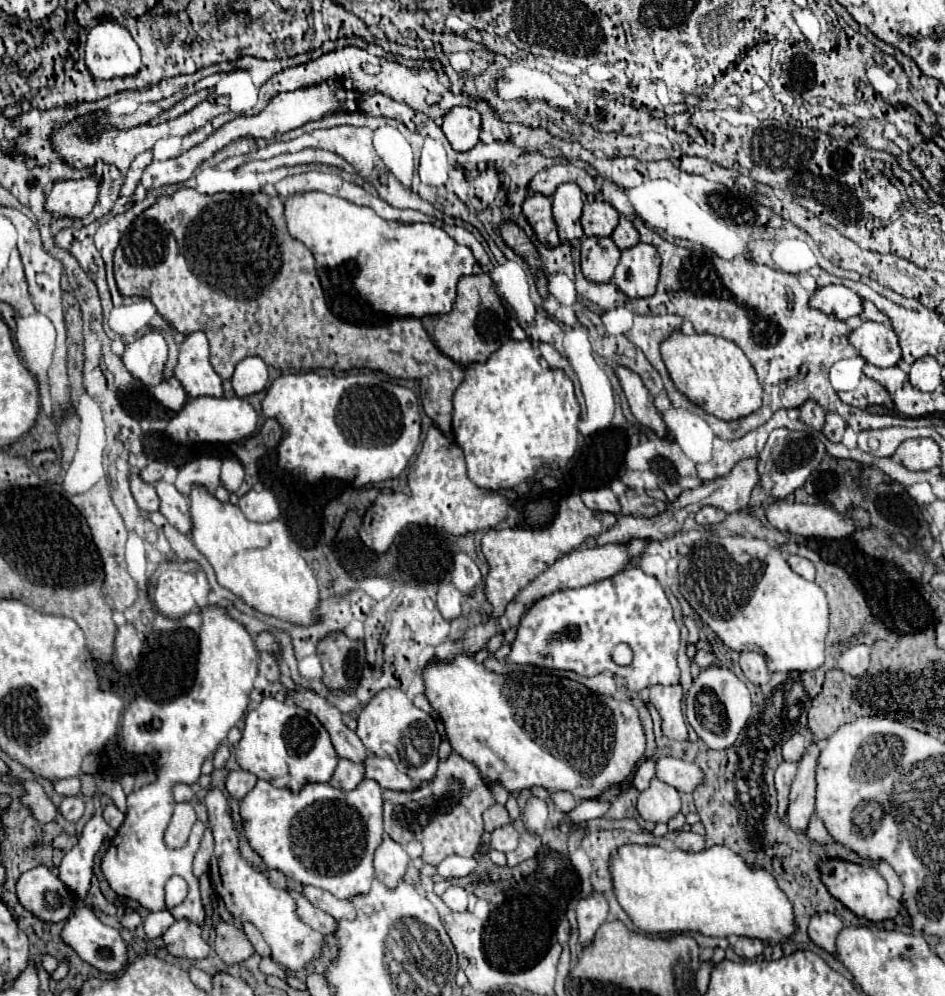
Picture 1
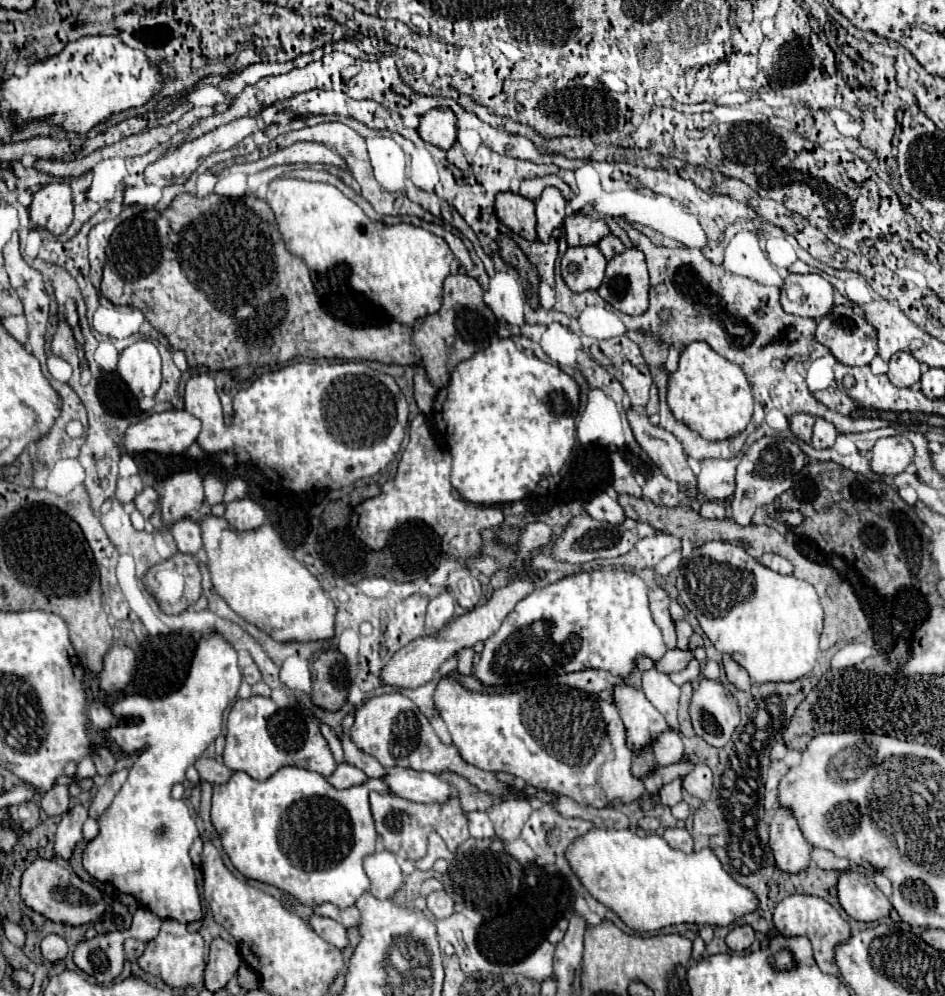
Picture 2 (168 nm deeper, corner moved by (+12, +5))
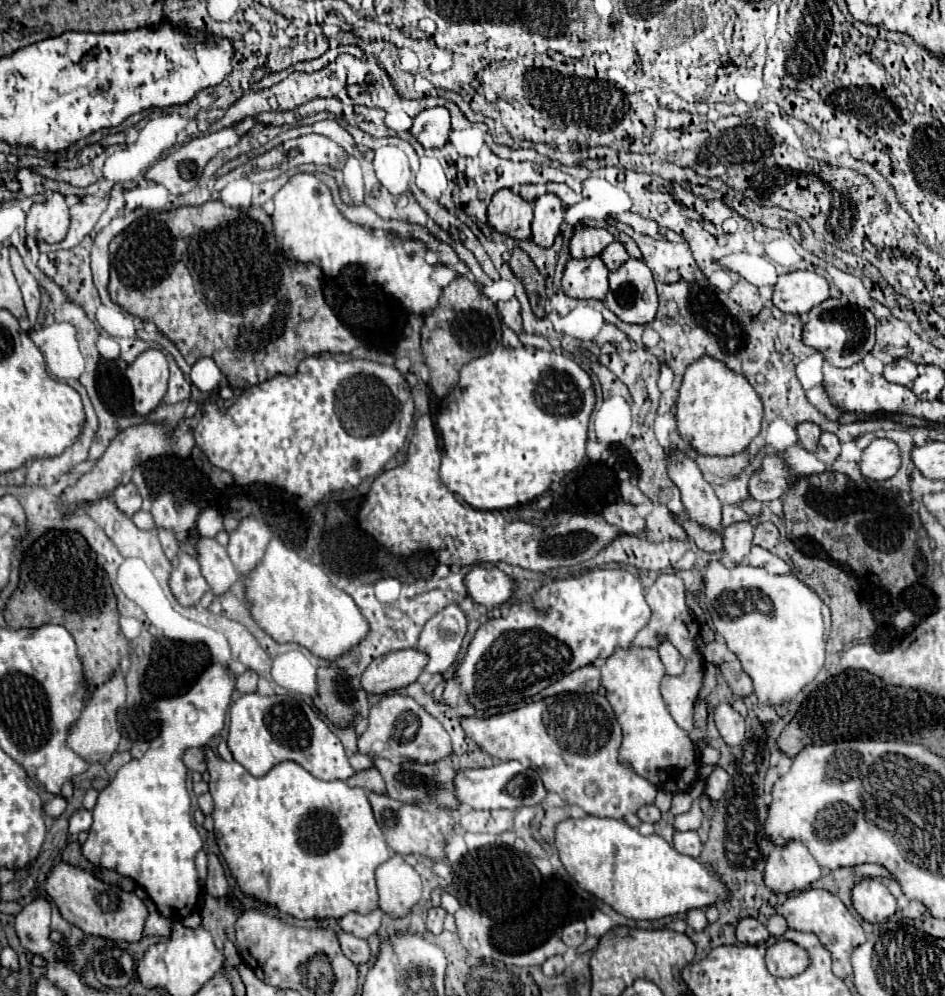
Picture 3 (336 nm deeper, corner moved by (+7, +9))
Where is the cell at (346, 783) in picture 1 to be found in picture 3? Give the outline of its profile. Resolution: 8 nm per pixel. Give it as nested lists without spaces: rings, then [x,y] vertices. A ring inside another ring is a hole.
[[[367,769],[367,771],[361,771],[353,777],[347,779],[347,785],[349,787],[361,787],[365,791],[373,791],[373,793],[379,793],[379,795],[385,795],[385,781],[381,777],[381,773],[377,769]]]

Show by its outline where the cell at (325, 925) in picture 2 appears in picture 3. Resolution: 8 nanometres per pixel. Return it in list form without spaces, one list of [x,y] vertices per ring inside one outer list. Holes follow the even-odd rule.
[[[339,933],[339,943],[341,943],[341,949],[345,953],[345,957],[349,957],[355,965],[361,965],[361,963],[367,963],[369,957],[371,957],[371,949],[367,945],[365,939],[359,939],[359,937],[353,937],[351,933]]]

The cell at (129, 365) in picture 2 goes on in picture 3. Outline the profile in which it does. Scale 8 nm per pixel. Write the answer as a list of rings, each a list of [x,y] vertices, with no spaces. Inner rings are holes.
[[[147,349],[127,367],[127,379],[133,391],[135,413],[149,415],[161,405],[167,391],[169,367],[165,355],[157,349]]]

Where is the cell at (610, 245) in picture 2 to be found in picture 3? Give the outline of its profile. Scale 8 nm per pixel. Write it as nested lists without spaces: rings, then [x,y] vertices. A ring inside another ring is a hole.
[[[613,241],[613,243],[601,253],[601,261],[605,263],[605,267],[607,267],[609,271],[619,269],[627,259],[629,259],[629,255],[627,255],[623,243],[619,243],[619,241]]]

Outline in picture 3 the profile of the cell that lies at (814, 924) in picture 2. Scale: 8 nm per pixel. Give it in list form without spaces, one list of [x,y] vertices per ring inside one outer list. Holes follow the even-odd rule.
[[[805,889],[801,893],[789,895],[789,899],[777,907],[777,913],[785,917],[789,929],[811,931],[821,939],[821,943],[833,955],[833,973],[839,979],[845,979],[853,973],[849,957],[851,957],[853,949],[865,941],[865,931],[863,931],[861,923],[849,913],[849,909],[843,905],[843,901],[837,895],[823,891],[823,889]]]

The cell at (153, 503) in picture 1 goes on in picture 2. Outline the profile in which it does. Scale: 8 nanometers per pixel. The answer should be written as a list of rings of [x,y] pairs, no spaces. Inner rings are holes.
[[[144,487],[144,491],[140,495],[136,495],[134,505],[148,519],[156,509],[156,501],[158,501],[158,493],[152,487]]]

